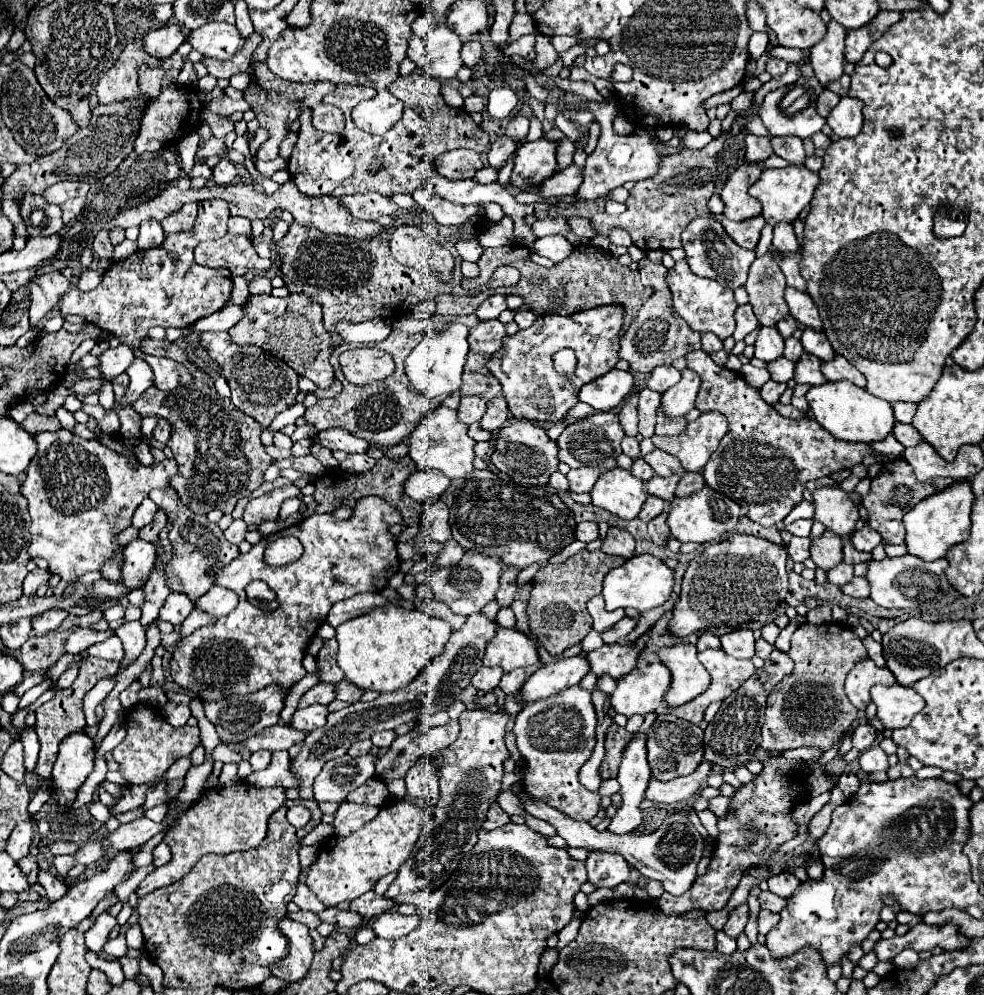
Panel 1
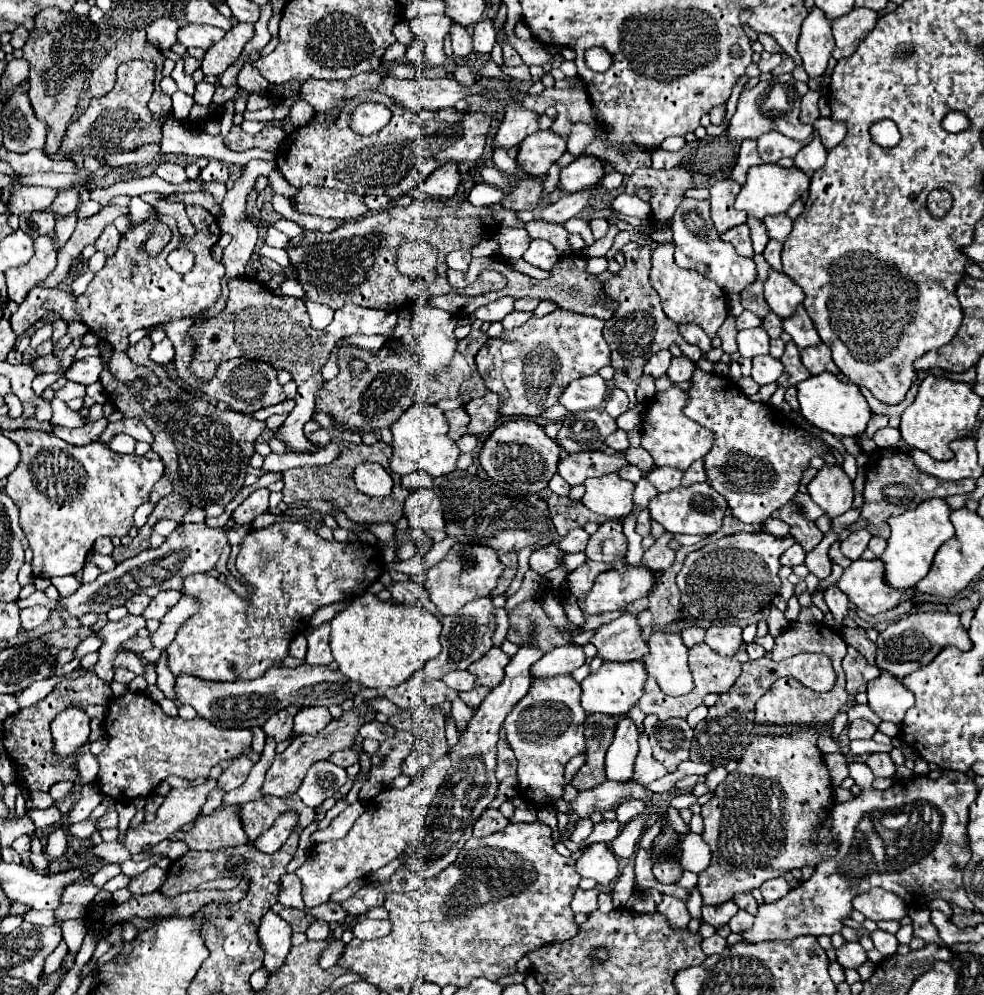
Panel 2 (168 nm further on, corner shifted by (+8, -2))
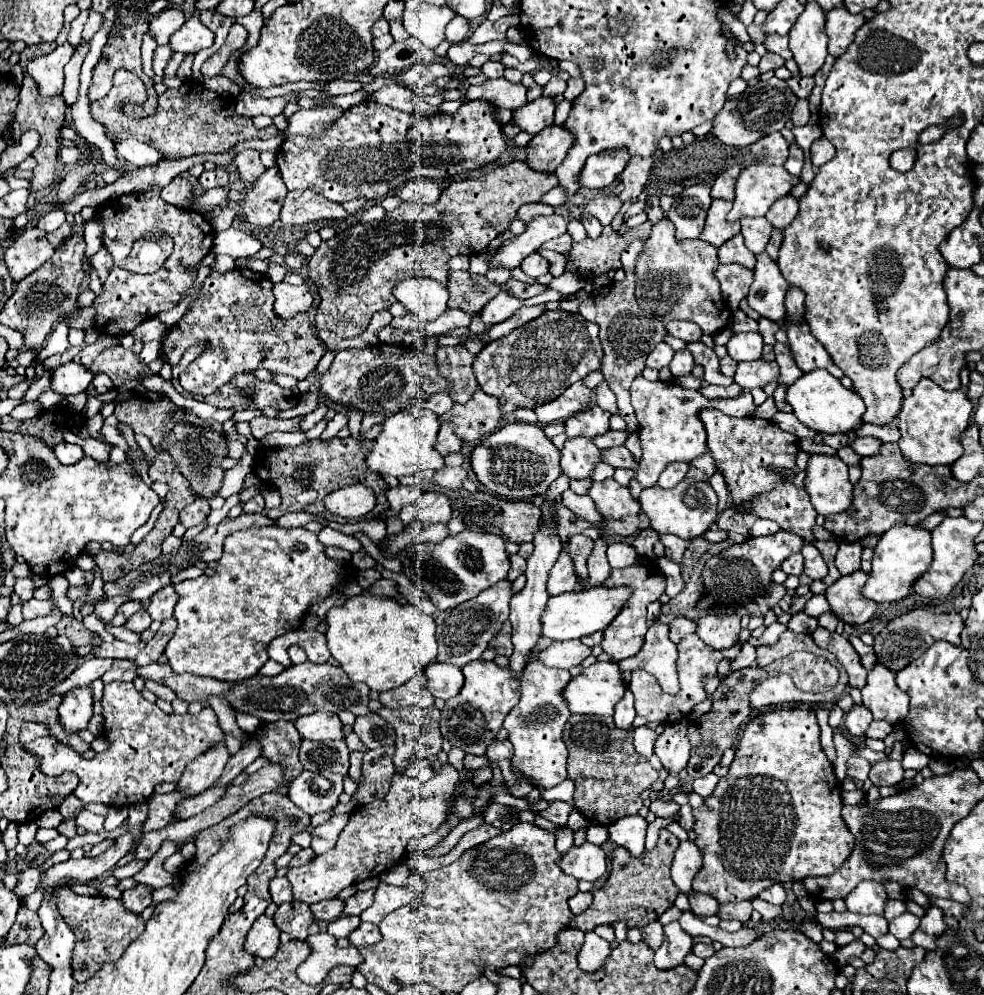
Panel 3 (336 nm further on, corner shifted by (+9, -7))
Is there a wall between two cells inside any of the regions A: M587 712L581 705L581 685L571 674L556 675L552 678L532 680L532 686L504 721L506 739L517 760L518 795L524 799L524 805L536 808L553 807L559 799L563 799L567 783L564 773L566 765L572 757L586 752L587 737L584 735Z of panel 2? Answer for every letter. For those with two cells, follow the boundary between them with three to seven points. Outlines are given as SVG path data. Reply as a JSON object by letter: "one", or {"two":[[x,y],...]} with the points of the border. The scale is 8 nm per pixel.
{"A":"one"}

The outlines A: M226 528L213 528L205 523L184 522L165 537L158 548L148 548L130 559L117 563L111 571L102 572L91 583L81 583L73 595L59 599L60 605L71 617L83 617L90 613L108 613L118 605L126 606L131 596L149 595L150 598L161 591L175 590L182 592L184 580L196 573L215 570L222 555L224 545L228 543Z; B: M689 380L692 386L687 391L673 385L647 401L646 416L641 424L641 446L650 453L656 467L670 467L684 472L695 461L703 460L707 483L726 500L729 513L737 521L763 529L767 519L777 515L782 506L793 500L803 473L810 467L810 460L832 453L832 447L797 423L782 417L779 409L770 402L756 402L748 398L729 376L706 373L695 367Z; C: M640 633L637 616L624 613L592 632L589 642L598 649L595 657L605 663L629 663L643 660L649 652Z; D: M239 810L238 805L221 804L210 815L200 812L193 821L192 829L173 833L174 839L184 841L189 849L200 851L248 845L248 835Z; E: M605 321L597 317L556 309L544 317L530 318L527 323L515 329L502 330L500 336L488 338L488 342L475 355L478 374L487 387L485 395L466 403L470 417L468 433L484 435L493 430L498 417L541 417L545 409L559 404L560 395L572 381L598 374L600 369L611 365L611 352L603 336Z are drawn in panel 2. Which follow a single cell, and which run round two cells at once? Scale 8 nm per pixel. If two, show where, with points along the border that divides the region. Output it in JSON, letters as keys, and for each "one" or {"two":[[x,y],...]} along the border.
{"A":"one","B":{"two":[[687,391],[682,412],[695,422],[706,426],[714,435],[713,445],[703,459]]},"C":"one","D":"one","E":{"two":[[487,391],[490,390],[498,396],[498,412],[501,415]]}}

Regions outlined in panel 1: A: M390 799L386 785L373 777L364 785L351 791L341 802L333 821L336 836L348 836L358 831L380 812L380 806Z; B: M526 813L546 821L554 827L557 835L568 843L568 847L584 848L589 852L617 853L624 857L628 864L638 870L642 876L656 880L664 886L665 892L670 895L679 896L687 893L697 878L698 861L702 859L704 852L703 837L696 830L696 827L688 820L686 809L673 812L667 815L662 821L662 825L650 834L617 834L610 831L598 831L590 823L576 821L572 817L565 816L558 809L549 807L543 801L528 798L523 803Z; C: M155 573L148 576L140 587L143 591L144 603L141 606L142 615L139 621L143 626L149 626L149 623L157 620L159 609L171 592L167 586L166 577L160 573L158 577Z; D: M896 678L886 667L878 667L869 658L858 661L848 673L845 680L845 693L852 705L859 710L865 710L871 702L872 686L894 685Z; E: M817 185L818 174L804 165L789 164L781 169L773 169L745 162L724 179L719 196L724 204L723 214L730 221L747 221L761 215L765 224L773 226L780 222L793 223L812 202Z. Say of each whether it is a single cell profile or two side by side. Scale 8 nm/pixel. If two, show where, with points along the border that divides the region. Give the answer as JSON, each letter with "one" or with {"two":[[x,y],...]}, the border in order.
{"A":{"two":[[346,800],[363,804],[379,807]]},"B":"one","C":"one","D":"one","E":{"two":[[763,168],[759,177],[747,191],[759,203],[761,214]]}}

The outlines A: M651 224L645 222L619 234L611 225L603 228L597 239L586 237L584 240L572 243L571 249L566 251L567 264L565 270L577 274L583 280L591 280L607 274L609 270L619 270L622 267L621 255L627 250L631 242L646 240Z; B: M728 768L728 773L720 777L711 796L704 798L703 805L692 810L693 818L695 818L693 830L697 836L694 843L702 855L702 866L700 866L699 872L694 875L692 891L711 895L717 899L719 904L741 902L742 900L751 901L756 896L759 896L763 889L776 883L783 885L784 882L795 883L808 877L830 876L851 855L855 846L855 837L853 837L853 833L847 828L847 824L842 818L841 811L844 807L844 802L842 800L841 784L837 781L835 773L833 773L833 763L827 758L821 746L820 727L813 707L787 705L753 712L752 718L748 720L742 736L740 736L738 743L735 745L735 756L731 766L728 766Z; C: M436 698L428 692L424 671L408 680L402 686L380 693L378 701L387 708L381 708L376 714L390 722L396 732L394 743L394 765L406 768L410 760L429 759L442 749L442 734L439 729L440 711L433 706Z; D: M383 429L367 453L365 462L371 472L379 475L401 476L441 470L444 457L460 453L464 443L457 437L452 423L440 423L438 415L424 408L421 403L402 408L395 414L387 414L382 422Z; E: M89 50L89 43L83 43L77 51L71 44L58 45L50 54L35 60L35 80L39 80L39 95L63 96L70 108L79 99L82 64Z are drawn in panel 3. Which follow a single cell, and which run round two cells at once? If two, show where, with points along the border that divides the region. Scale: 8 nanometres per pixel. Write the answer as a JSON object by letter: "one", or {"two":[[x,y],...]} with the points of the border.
{"A":"one","B":"one","C":{"two":[[432,706],[420,707],[418,705],[410,705],[408,707],[387,708]]},"D":{"two":[[440,423],[433,446],[443,457]]},"E":{"two":[[75,52],[64,65],[62,94]]}}

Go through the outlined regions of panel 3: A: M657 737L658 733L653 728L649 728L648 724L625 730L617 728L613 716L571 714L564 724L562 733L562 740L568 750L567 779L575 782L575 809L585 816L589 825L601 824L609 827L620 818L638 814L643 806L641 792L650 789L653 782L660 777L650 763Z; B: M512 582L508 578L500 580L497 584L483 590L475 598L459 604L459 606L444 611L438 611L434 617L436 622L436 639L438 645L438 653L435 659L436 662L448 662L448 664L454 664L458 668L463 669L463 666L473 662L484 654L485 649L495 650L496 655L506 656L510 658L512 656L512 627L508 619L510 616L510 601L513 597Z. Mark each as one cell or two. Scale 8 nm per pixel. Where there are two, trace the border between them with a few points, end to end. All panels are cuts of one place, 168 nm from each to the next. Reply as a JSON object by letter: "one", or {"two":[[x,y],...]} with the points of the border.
{"A":{"two":[[634,729],[633,746],[639,753],[649,759]]},"B":{"two":[[507,621],[490,640],[489,647]]}}

